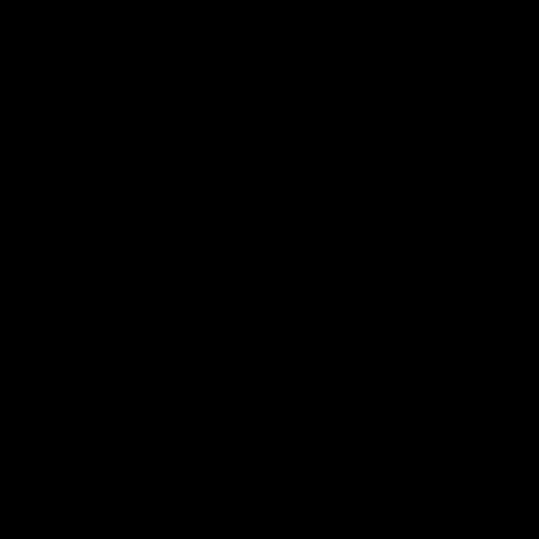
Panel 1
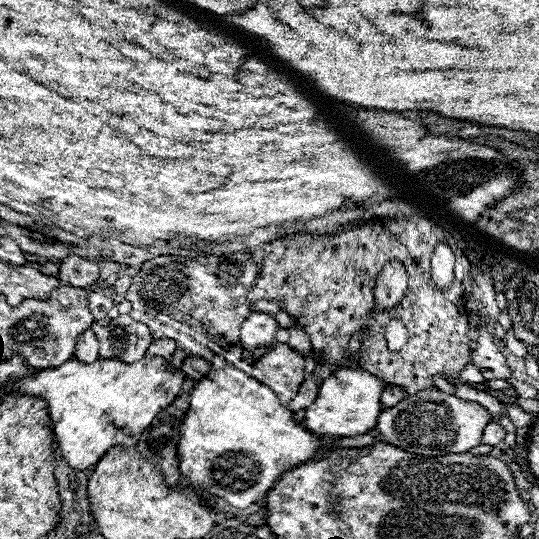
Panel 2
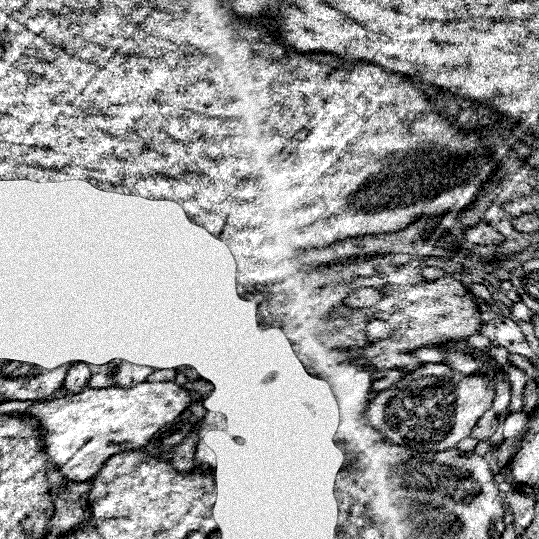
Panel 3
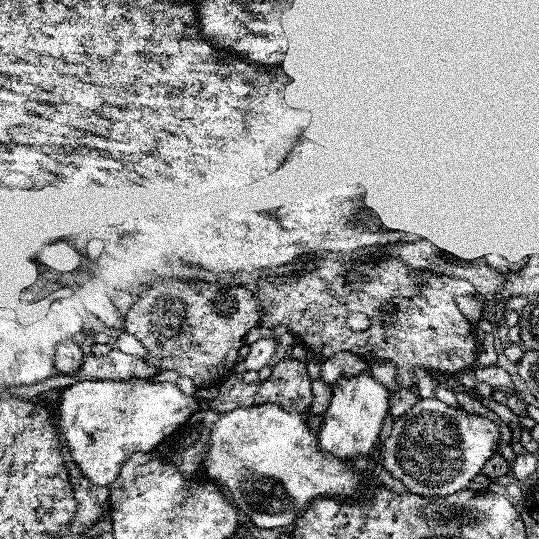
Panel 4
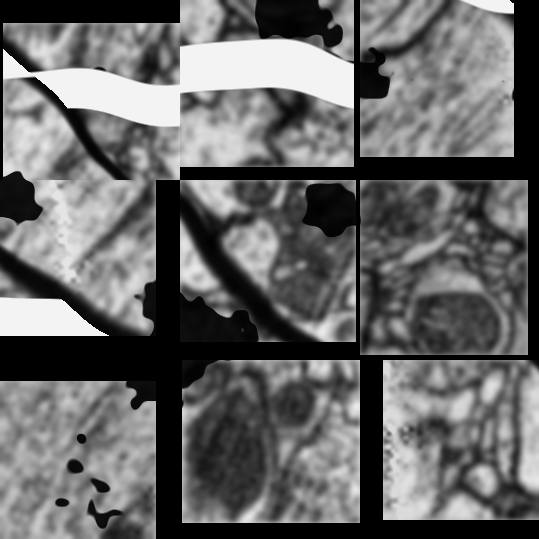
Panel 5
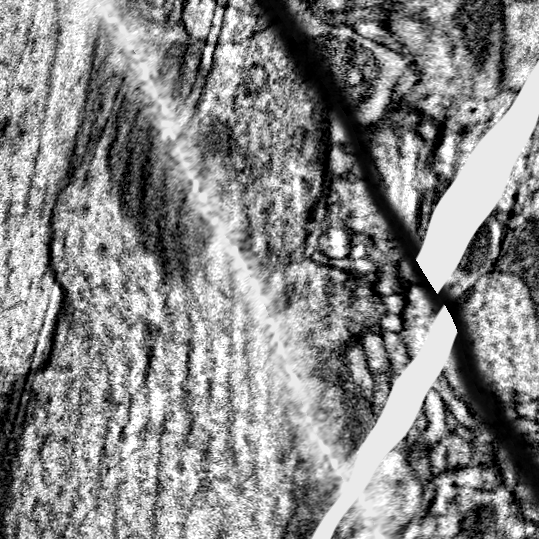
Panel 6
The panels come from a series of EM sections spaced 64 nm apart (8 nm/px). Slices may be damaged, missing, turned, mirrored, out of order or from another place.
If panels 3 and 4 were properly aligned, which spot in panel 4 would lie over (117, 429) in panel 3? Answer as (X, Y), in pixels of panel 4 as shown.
(122, 431)

